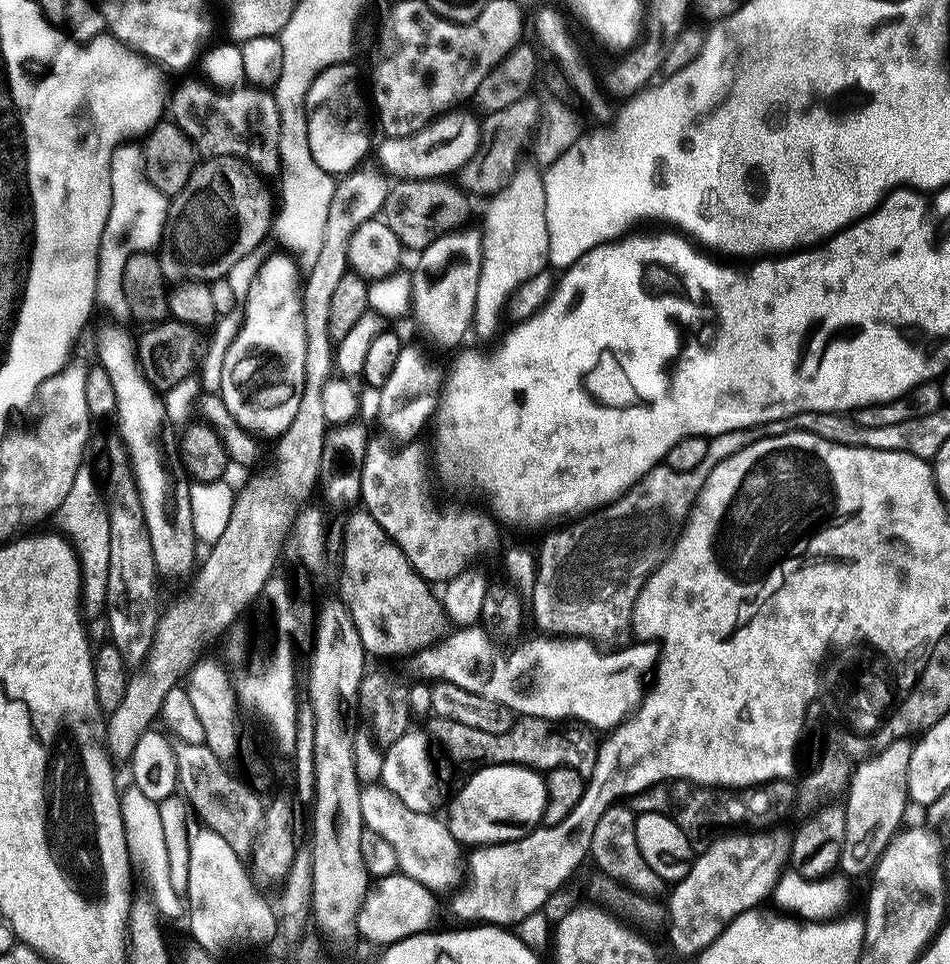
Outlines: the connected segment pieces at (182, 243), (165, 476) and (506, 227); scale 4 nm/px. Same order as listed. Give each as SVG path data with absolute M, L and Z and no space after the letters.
M210 156L201 159L186 182L185 188L171 197L164 239L158 245L160 269L165 281L213 280L227 277L232 266L255 253L269 235L274 215L274 192L264 185L265 177L251 164L236 156Z
M108 324L96 336L95 359L106 370L114 385L116 411L114 421L120 427L119 443L132 464L146 529L154 550L157 573L164 576L184 576L193 571L196 560L196 527L193 505L188 505L188 492L172 481L164 465L164 452L160 449L160 431L166 425L165 401L161 393L144 377L137 356L137 341L124 328Z
M517 167L516 173L501 192L487 201L488 209L484 212L484 228L480 232L480 273L478 274L478 298L474 306L474 332L480 336L497 335L496 327L502 321L502 311L505 301L522 282L534 278L534 274L545 271L548 263L548 227L546 226L546 190L541 169Z

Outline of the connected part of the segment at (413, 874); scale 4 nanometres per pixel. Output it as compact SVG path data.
M383 783L361 787L360 805L364 827L375 830L380 837L386 838L386 842L390 842L398 857L401 873L437 894L451 893L461 887L466 876L466 868L462 863L462 846L452 837L447 823L441 817L439 820L436 817L438 815L432 812L410 810L410 806L406 806L406 802L385 788Z

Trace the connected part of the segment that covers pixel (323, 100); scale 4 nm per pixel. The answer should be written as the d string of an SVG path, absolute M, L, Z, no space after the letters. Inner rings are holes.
M352 62L335 64L324 71L322 82L317 83L314 94L309 95L306 101L308 113L308 134L313 138L324 136L324 156L322 152L322 163L329 176L339 178L347 176L349 172L355 172L357 168L365 163L364 155L369 155L373 147L374 139L368 133L368 116L370 120L370 104L366 99L366 92L356 88L356 68Z

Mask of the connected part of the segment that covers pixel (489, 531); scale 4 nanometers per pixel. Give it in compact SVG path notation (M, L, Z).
M376 438L369 439L368 448L364 451L364 461L362 462L362 470L360 471L360 504L363 511L368 512L374 518L374 522L378 522L378 526L382 526L382 530L386 530L386 534L399 546L402 554L406 554L406 558L410 562L410 566L414 566L414 570L420 575L423 580L429 582L447 582L452 580L455 576L461 576L466 571L473 567L472 564L479 556L488 556L496 548L496 528L498 524L491 515L480 512L443 512L442 509L436 508L431 498L428 497L428 492L424 486L424 460L426 464L426 456L416 449L416 446L400 446L395 449L397 452L391 452L390 449L384 445L379 444Z

